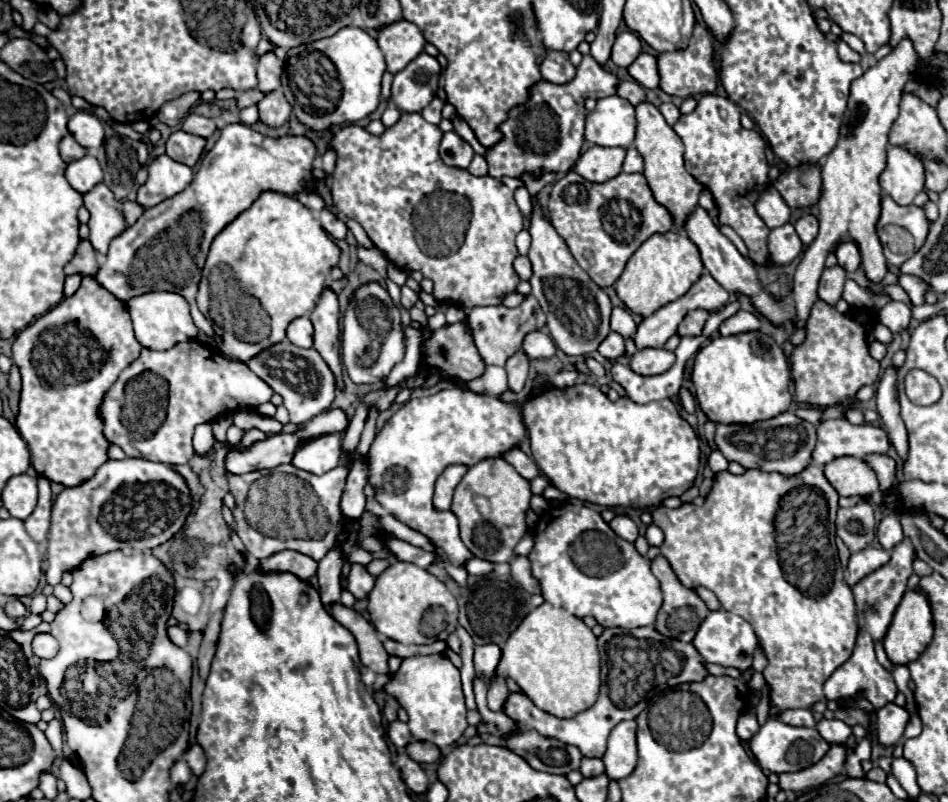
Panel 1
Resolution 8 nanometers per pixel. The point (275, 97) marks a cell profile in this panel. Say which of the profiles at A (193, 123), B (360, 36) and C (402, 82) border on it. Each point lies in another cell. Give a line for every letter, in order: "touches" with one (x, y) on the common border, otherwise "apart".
A: apart
B: touches (286, 99)
C: apart

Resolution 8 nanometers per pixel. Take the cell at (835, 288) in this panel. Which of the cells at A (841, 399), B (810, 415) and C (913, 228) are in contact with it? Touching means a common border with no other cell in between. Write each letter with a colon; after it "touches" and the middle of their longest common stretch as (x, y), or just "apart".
A: touches (826, 301)
B: apart
C: apart

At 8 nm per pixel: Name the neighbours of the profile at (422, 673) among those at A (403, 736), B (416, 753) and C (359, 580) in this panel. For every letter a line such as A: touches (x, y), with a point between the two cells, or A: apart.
A: touches (409, 730)
B: touches (429, 742)
C: apart

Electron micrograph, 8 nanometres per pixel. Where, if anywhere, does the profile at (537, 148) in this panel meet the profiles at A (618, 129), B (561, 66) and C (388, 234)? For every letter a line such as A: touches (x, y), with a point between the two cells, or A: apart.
A: touches (584, 127)
B: touches (559, 83)
C: touches (493, 177)

